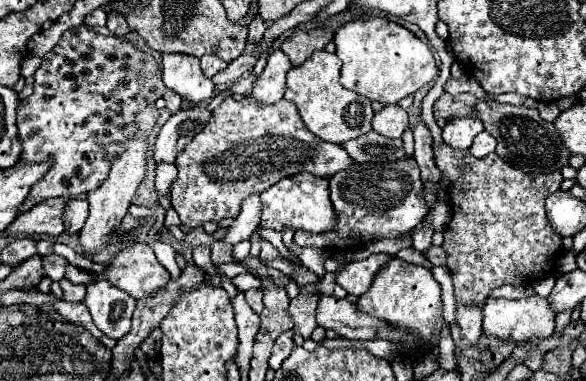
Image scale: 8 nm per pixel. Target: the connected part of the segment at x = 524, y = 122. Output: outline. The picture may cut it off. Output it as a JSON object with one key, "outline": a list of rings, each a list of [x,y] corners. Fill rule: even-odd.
{"outline":[[[442,93],[442,97],[434,103],[434,117],[442,119],[454,119],[454,117],[468,117],[472,115],[474,119],[480,119],[484,123],[484,129],[496,137],[496,141],[502,145],[500,159],[512,163],[512,167],[524,171],[524,173],[552,173],[560,171],[564,165],[568,165],[570,153],[560,141],[560,135],[556,133],[552,123],[542,121],[536,109],[528,107],[516,107],[510,103],[498,103],[498,101],[484,101],[476,99],[470,93],[460,93],[460,95],[450,95]]]}

